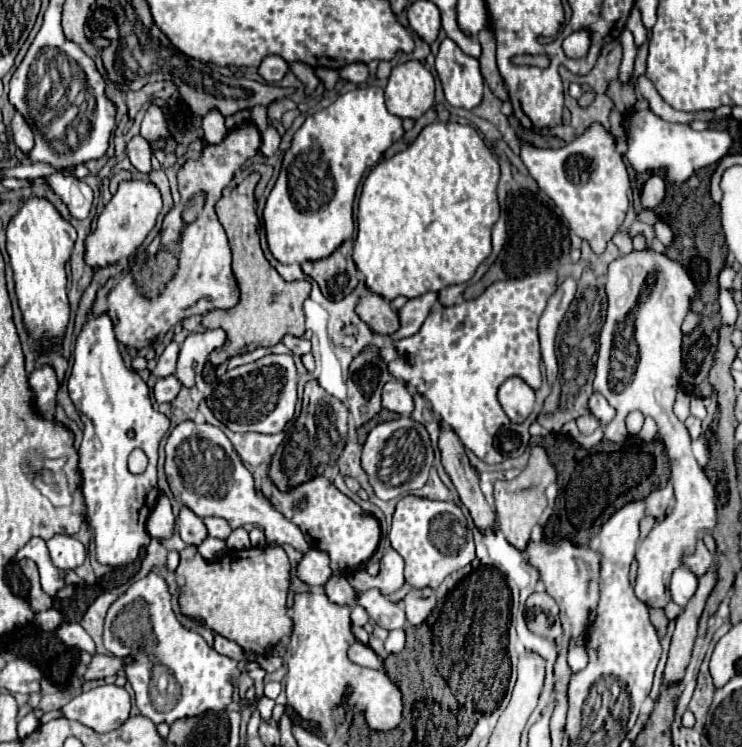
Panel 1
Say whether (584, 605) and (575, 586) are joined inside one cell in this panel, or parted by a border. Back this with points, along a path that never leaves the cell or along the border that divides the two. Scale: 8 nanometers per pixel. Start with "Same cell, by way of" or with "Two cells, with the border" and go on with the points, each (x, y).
Same cell, by way of (578, 596)

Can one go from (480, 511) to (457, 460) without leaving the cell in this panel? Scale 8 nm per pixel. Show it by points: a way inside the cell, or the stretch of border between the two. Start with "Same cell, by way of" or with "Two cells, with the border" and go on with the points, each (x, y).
Same cell, by way of (476, 507), (458, 467)

